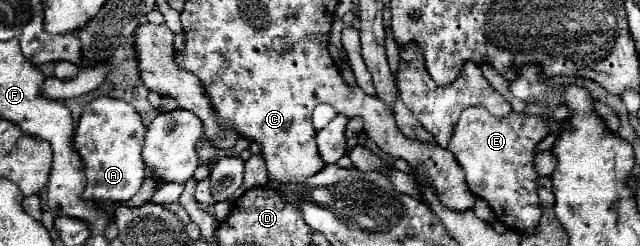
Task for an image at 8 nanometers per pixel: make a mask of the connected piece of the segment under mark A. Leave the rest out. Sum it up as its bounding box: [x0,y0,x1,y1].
[75,96,145,204]

